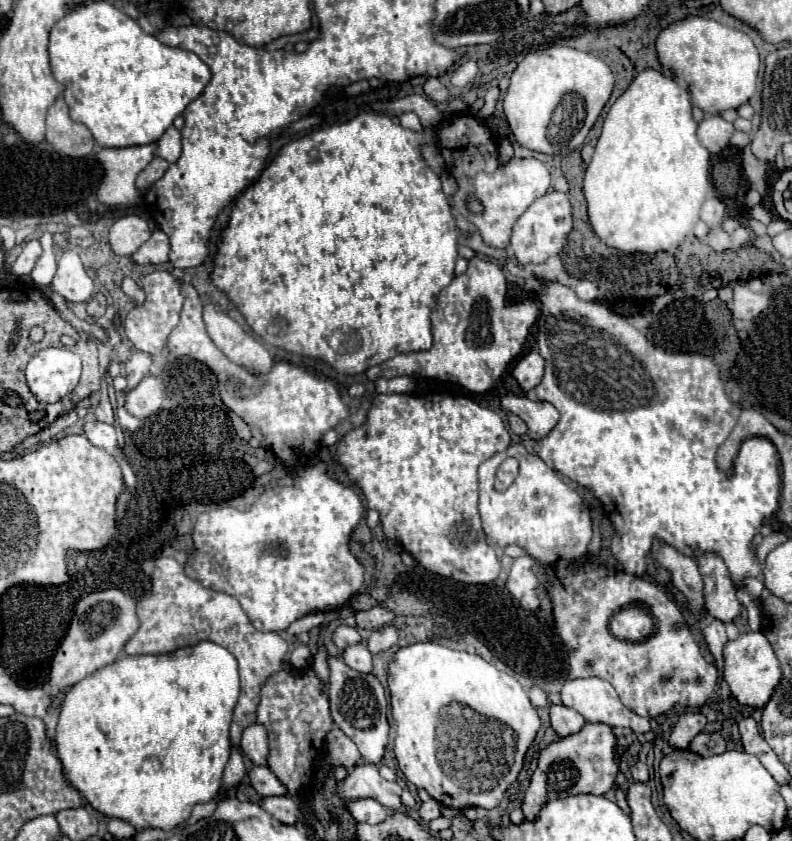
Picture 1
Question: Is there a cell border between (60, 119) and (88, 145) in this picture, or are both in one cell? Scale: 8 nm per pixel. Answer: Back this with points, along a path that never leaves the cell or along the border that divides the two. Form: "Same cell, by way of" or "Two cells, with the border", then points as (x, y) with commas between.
Same cell, by way of (75, 138)

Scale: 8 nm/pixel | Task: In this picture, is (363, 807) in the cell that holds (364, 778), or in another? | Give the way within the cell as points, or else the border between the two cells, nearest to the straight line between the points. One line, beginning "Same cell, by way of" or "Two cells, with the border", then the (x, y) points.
Two cells, with the border (345, 801), (351, 801), (351, 799), (358, 798), (373, 798), (374, 800), (377, 800), (382, 806), (385, 806), (385, 809), (387, 809), (388, 812)

